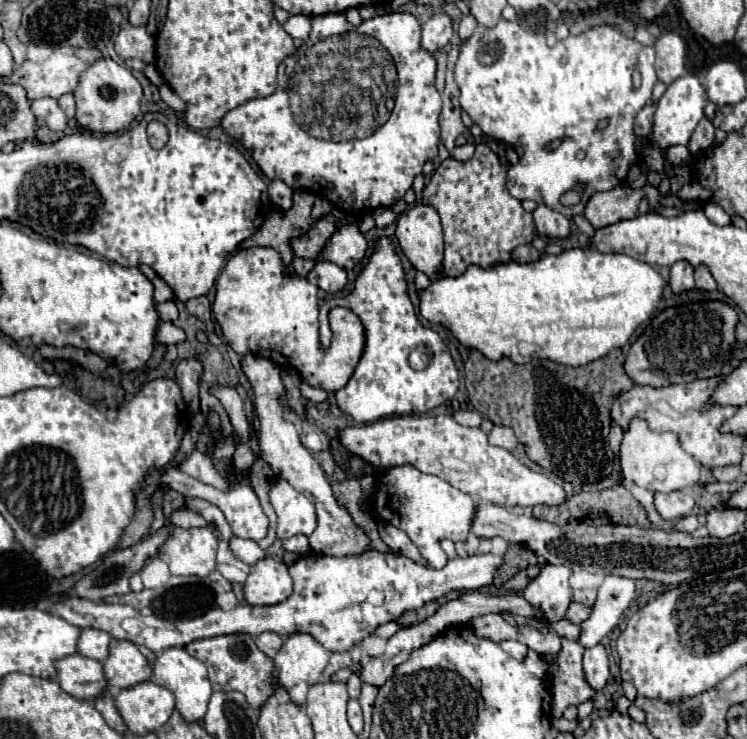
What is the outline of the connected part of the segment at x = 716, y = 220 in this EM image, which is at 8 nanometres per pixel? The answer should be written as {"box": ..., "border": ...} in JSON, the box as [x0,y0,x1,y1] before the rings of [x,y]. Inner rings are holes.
{"box":[703,202,731,226],"border":[[[707,202],[705,208],[703,208],[703,212],[705,212],[705,216],[707,216],[713,224],[717,224],[717,226],[727,226],[727,224],[731,224],[731,216],[729,216],[721,206],[715,206],[713,202]]]}

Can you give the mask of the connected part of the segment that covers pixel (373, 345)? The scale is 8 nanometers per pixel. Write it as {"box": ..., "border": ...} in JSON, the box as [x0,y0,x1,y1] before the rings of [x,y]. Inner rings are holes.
{"box":[319,238,459,422],"border":[[[381,238],[379,240],[379,248],[377,252],[371,256],[369,264],[363,268],[363,272],[357,276],[355,280],[355,290],[345,296],[345,298],[333,298],[333,300],[327,300],[321,310],[319,310],[319,335],[322,348],[327,350],[331,344],[332,332],[329,322],[327,322],[327,314],[329,314],[331,308],[335,306],[349,306],[363,322],[365,326],[365,338],[367,338],[367,344],[365,344],[365,352],[361,356],[361,362],[357,364],[355,368],[355,374],[351,376],[351,380],[347,382],[345,388],[341,388],[335,398],[337,398],[337,406],[351,414],[355,422],[375,422],[383,416],[393,416],[393,414],[423,414],[439,404],[443,404],[445,400],[453,398],[455,392],[457,392],[457,386],[459,386],[459,372],[453,364],[453,358],[447,350],[447,346],[443,344],[443,340],[439,338],[437,332],[433,332],[431,328],[425,328],[417,316],[415,316],[415,310],[413,310],[413,304],[407,296],[407,284],[403,280],[403,268],[401,268],[401,260],[399,256],[395,254],[395,248],[391,244],[389,238]],[[421,344],[427,344],[431,348],[431,362],[425,370],[417,372],[409,366],[409,354],[411,350],[415,350],[417,346]]]}

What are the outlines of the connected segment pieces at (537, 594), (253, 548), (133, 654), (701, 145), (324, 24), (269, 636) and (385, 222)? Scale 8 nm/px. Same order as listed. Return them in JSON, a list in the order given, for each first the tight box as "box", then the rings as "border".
[{"box":[523,564,571,624],"border":[[[545,564],[541,568],[541,574],[523,590],[523,598],[535,606],[549,624],[561,620],[567,612],[567,606],[571,602],[569,576],[571,570],[567,566]]]},{"box":[229,536,265,564],"border":[[[233,536],[231,540],[229,540],[229,548],[231,548],[231,552],[241,560],[241,562],[245,562],[245,564],[255,564],[257,560],[261,560],[263,556],[265,556],[265,552],[263,552],[263,548],[259,548],[259,544],[255,542],[255,540],[245,540],[245,538],[237,538],[237,536]]]},{"box":[103,640,153,690],"border":[[[115,640],[115,646],[111,646],[111,658],[107,658],[103,666],[109,684],[119,690],[141,684],[153,674],[147,658],[133,642],[127,640]]]},{"box":[689,118,715,154],"border":[[[703,118],[703,120],[699,122],[699,126],[695,128],[695,132],[691,134],[689,150],[691,150],[693,154],[697,154],[697,152],[701,152],[701,150],[709,148],[709,146],[713,144],[713,140],[715,140],[713,132],[715,132],[715,128],[713,128],[711,120],[709,120],[709,118]]]},{"box":[310,12,354,44],"border":[[[336,12],[312,18],[312,30],[310,40],[314,44],[319,39],[323,39],[332,35],[339,35],[354,27],[347,21],[345,12]]]},{"box":[255,632,283,658],"border":[[[263,632],[263,634],[259,634],[259,636],[255,638],[255,642],[257,642],[259,650],[263,650],[263,652],[265,652],[267,656],[271,656],[271,658],[275,658],[277,652],[281,650],[281,646],[283,646],[283,638],[277,636],[277,634],[273,634],[273,632]]]},{"box":[373,208,397,228],"border":[[[379,208],[379,210],[373,212],[373,218],[377,222],[377,228],[385,228],[385,226],[389,226],[389,224],[395,222],[397,214],[391,208]]]}]

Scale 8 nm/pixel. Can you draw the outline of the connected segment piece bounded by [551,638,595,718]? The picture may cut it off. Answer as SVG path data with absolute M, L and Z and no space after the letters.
M561 638L561 652L553 664L553 676L555 676L555 684L551 690L553 718L561 718L567 706L579 706L595 696L595 690L591 690L591 686L587 686L583 678L581 656L583 656L583 646L579 646L579 642Z

